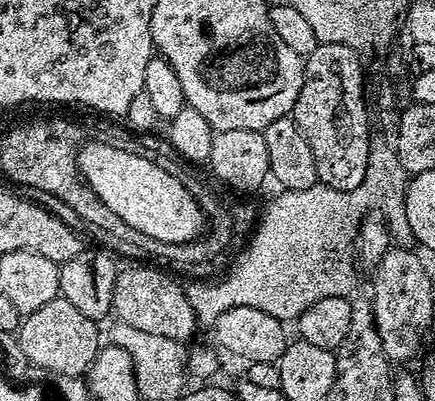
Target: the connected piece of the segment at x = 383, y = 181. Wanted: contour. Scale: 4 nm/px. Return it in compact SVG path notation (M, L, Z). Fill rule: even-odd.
M373 131L366 178L362 178L358 190L339 192L317 182L306 190L277 191L277 196L262 208L252 235L239 249L226 274L211 282L187 285L197 325L212 326L220 315L234 307L257 307L278 320L292 322L322 298L348 296L352 292L352 256L354 260L358 229L375 213L372 211L383 202L384 195L405 180L404 167L398 162L389 133L387 136Z

